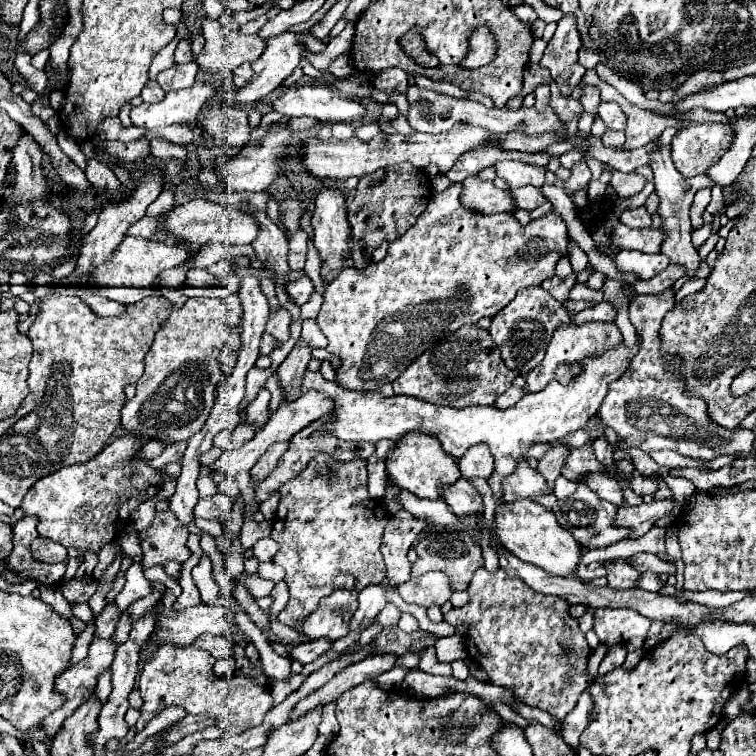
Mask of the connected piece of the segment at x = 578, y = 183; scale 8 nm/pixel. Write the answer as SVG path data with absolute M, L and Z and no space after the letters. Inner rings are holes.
M580 161L572 167L572 177L566 181L566 193L574 193L582 187L588 187L590 181L590 169L586 161ZM578 165L578 167L576 167Z

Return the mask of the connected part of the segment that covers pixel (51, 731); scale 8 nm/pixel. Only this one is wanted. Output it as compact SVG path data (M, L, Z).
M92 639L92 643L90 643L90 651L88 651L88 657L82 659L80 663L76 663L74 667L66 669L66 671L58 677L54 689L60 691L60 693L64 693L68 699L66 699L66 703L64 703L58 711L54 711L54 713L50 715L50 719L44 719L46 723L44 723L42 729L46 731L46 735L48 735L50 739L60 731L64 719L70 717L70 715L72 715L82 703L86 703L86 701L92 697L92 693L96 691L98 677L100 677L104 671L110 671L110 663L112 663L112 657L114 657L114 651L116 651L116 649L118 649L118 643L114 643L112 639Z

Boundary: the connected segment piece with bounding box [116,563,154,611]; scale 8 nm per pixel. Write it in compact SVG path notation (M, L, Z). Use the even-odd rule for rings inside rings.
M134 563L128 571L126 571L126 583L124 583L124 589L118 593L116 597L116 605L118 609L126 611L134 601L146 597L154 593L154 587L152 587L152 581L148 581L144 577L144 569L140 563Z

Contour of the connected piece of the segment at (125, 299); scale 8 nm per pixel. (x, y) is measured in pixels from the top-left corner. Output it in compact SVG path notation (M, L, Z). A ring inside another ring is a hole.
M124 237L124 241L120 243L118 251L114 253L114 257L98 267L98 271L94 273L94 281L98 285L100 295L108 297L112 301L130 305L130 303L138 303L144 297L150 297L156 293L156 289L144 289L144 287L154 287L156 277L164 271L164 269L172 269L172 267L180 267L182 263L186 263L190 259L190 251L184 243L166 243L166 241L152 241L152 239L144 239L144 237Z

